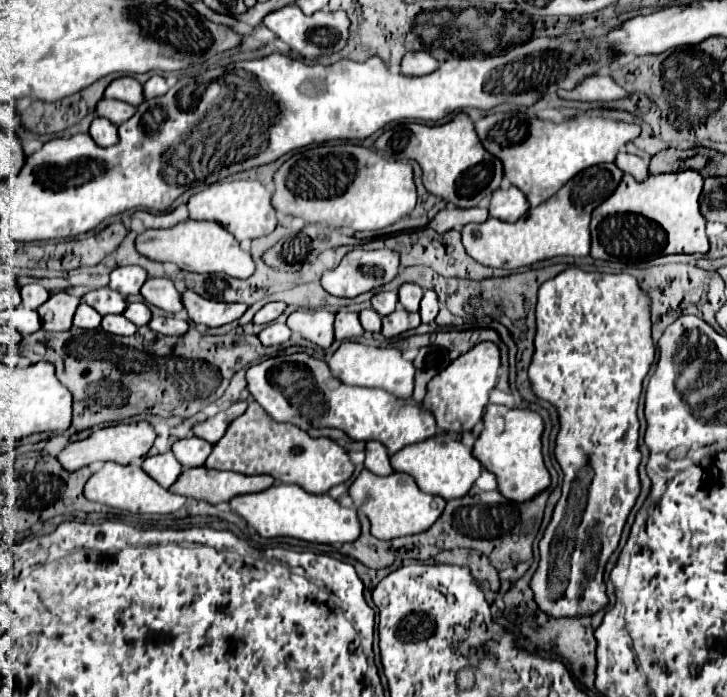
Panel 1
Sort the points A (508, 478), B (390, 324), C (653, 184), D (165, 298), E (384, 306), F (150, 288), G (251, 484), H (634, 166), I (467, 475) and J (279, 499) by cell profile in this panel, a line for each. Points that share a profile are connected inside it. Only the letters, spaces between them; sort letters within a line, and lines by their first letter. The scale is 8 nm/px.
A
B
C
D F
E
G
H
I
J

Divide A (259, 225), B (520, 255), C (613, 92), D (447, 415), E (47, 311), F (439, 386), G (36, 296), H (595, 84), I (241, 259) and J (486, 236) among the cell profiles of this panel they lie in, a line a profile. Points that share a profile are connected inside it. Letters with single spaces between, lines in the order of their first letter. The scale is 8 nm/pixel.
A
B J
C H
D F
E
G
I

